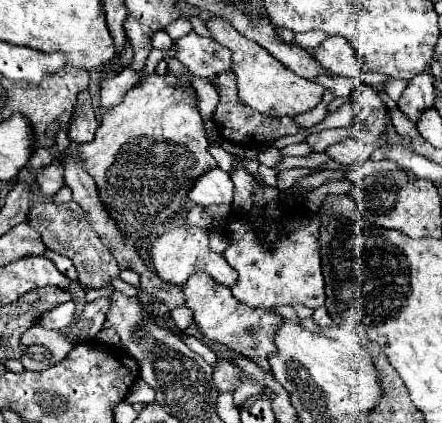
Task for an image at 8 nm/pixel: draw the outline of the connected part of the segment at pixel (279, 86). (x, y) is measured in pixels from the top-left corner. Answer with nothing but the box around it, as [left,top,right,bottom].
[206,18,324,116]

